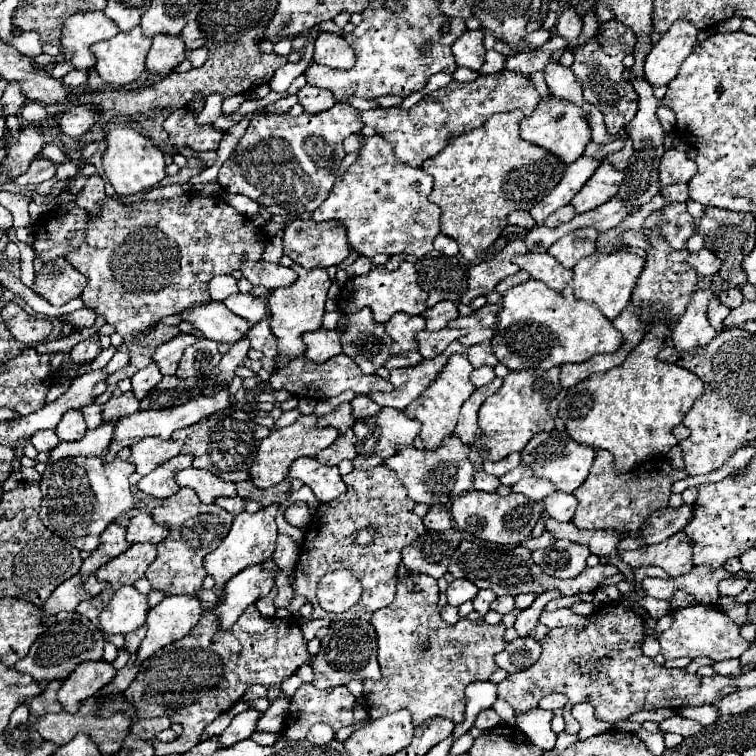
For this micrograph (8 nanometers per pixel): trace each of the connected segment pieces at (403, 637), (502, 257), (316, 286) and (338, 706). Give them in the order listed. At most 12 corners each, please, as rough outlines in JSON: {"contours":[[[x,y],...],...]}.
{"contours":[[[398,570],[372,614],[372,720],[464,720],[464,688],[498,670],[504,624],[446,624],[436,578]],[[508,250],[468,270],[462,304],[490,294],[498,282],[516,274]],[[324,268],[298,278],[268,298],[282,356],[302,356],[302,334],[322,326],[332,280]],[[302,684],[290,698],[284,734],[304,740],[310,726],[354,722],[346,686]]]}

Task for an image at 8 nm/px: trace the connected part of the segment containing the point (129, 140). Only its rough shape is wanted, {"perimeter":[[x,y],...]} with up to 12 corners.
{"perimeter":[[108,130],[102,156],[118,196],[166,178],[164,154],[140,130]]}

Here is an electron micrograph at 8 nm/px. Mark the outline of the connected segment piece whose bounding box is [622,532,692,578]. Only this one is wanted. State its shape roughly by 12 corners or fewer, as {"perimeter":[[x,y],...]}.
{"perimeter":[[684,532],[660,544],[624,550],[632,568],[660,566],[668,576],[692,570],[692,544]]}

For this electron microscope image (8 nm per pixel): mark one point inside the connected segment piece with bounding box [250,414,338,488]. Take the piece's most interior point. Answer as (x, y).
(303, 438)

